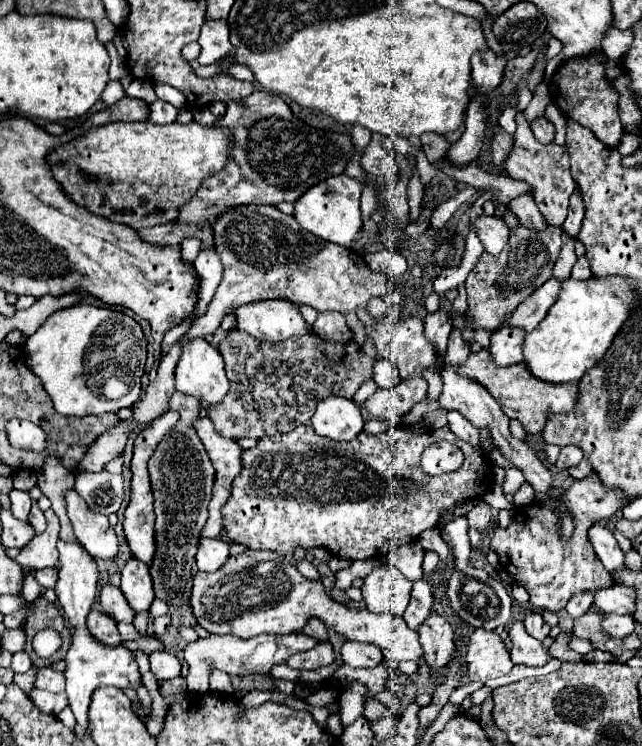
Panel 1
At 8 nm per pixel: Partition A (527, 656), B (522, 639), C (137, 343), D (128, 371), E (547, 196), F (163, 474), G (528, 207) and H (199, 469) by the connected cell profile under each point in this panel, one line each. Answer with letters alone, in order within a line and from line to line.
A B
C D
E
F H
G

